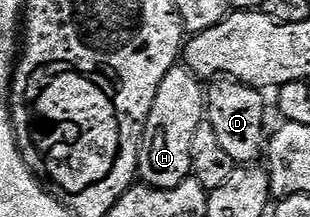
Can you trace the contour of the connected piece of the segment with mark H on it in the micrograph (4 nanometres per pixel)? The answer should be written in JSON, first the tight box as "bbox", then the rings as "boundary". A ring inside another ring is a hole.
{"bbox":[138,67,206,189],"boundary":[[[186,67],[171,69],[154,95],[154,107],[144,124],[140,140],[138,177],[141,182],[155,189],[173,189],[192,176],[190,146],[194,131],[206,119],[206,89],[201,78]]]}

